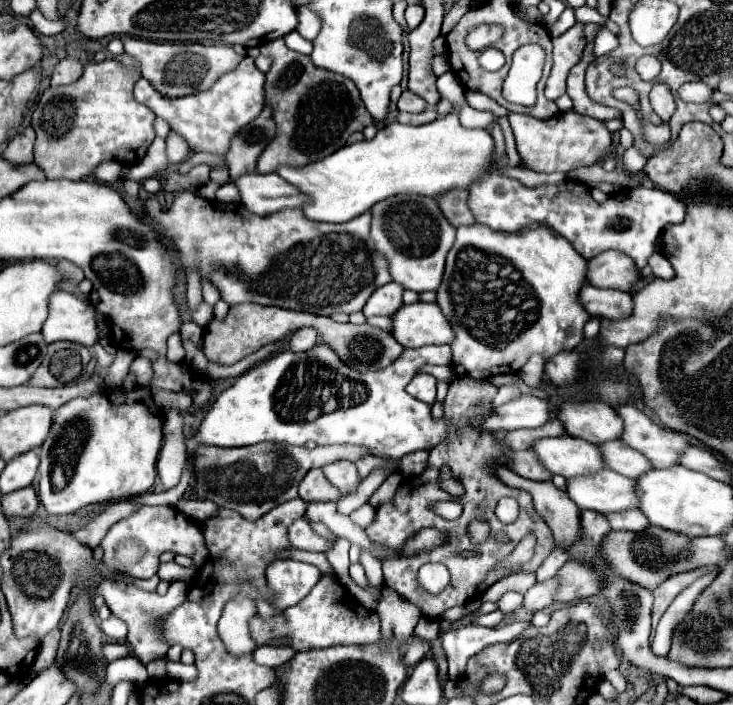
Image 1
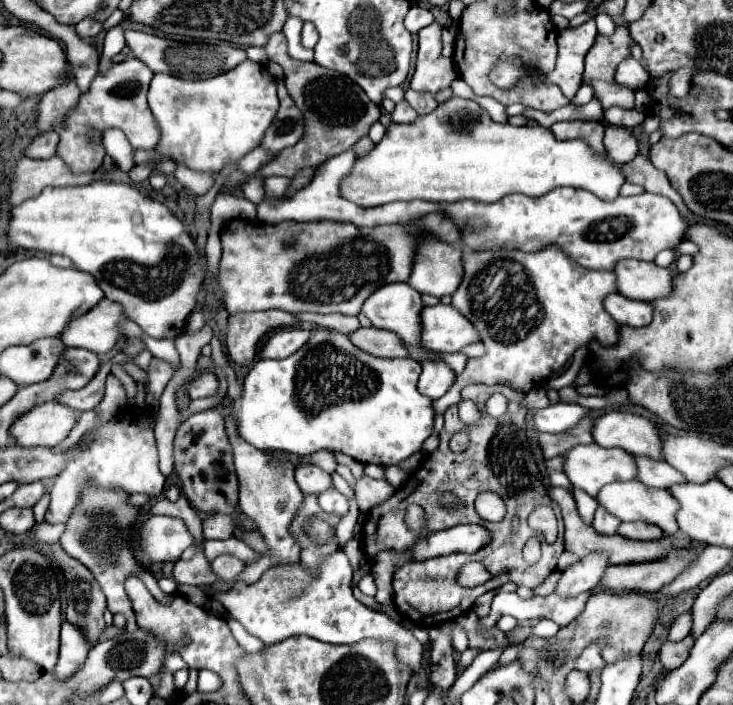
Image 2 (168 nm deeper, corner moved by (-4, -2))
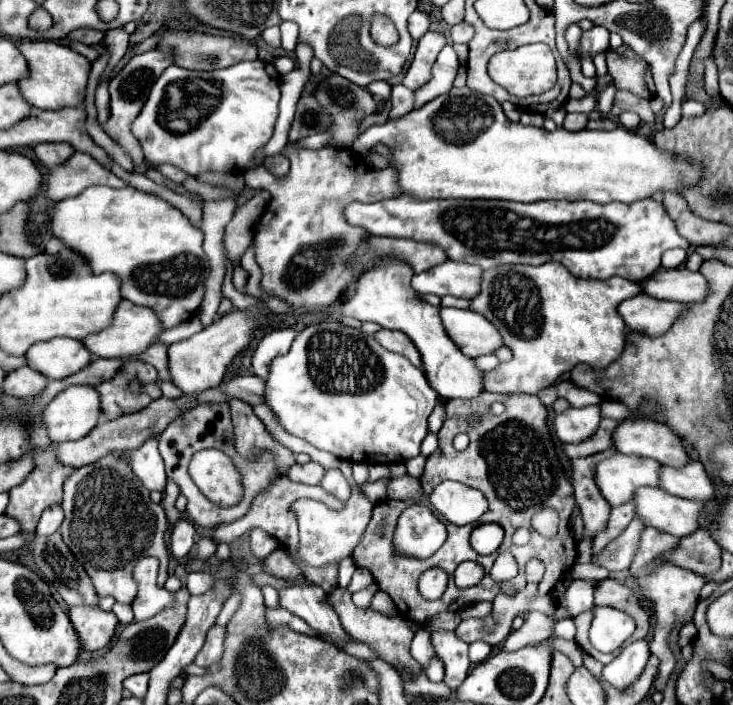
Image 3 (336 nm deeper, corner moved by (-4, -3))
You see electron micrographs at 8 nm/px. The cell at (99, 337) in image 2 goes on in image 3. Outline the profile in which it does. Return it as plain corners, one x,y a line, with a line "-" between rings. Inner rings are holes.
122,301
116,309
114,315
114,323
94,335
88,335
86,339
82,339
86,343
86,347
90,349
92,355
96,357
120,357
120,359
128,359
128,357
136,357
142,351
146,351
152,343
156,343
156,339
160,337
160,333
164,331
158,315
154,315
154,311
150,307
138,307
130,301

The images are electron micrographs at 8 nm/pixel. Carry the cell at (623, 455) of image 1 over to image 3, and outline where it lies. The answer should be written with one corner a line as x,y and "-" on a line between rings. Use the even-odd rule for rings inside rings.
692,461
682,469
674,467
662,467
662,489
670,495
692,499
692,501
714,501
716,489
700,461

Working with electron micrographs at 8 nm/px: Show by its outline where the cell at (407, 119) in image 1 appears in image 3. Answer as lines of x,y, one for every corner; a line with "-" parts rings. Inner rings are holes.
394,85
392,87
392,109
388,113
390,119
400,119
402,115
412,111
412,101
414,101
414,91
410,91
408,87

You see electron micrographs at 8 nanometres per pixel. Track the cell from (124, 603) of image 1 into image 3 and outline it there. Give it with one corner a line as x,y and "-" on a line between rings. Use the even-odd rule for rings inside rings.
114,451
96,463
74,471
64,483
62,507
66,515
60,525
62,539
90,575
100,597
112,595
118,603
132,603
136,597
132,569
138,559
148,555
160,561
158,583
164,585
168,579
168,547
164,539
168,521
162,507
152,503
150,491
134,479
122,453

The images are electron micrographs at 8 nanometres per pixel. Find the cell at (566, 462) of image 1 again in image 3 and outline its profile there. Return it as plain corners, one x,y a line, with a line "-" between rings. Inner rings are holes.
616,453
596,467
596,485
606,501
616,507
632,501
638,487
660,487
660,463
636,455

